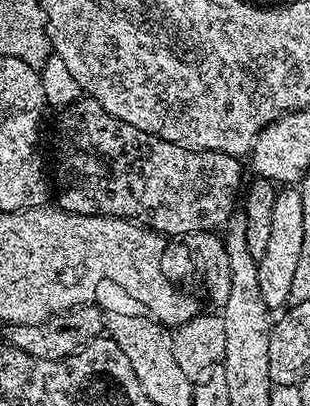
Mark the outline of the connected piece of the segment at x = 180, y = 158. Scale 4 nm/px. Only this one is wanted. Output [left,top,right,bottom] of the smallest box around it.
[55,95,242,238]

